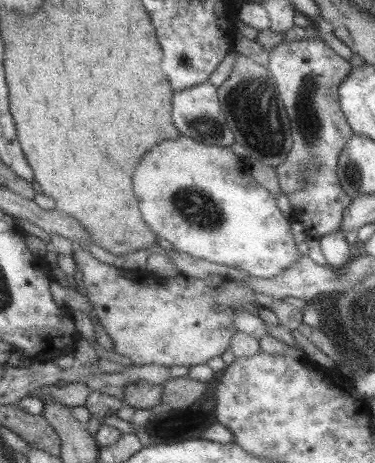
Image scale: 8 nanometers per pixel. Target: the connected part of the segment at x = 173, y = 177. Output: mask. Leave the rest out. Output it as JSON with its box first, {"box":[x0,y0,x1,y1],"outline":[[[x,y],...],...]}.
{"box":[133,134,301,279],"outline":[[[180,134],[175,138],[175,141],[161,141],[161,143],[157,143],[155,149],[149,149],[141,157],[141,161],[137,163],[137,167],[133,171],[133,192],[138,201],[138,209],[143,222],[145,222],[156,237],[168,241],[173,250],[181,251],[191,257],[204,259],[214,264],[221,264],[227,268],[241,268],[247,271],[250,276],[260,277],[259,279],[269,279],[268,277],[276,276],[284,269],[290,268],[293,263],[300,260],[301,255],[297,253],[296,244],[293,242],[293,237],[291,236],[291,220],[283,217],[281,211],[275,205],[275,200],[263,187],[254,182],[253,177],[249,175],[249,171],[242,171],[239,161],[241,161],[241,158],[232,153],[230,147],[207,146],[201,142],[192,140],[189,136]]]}

